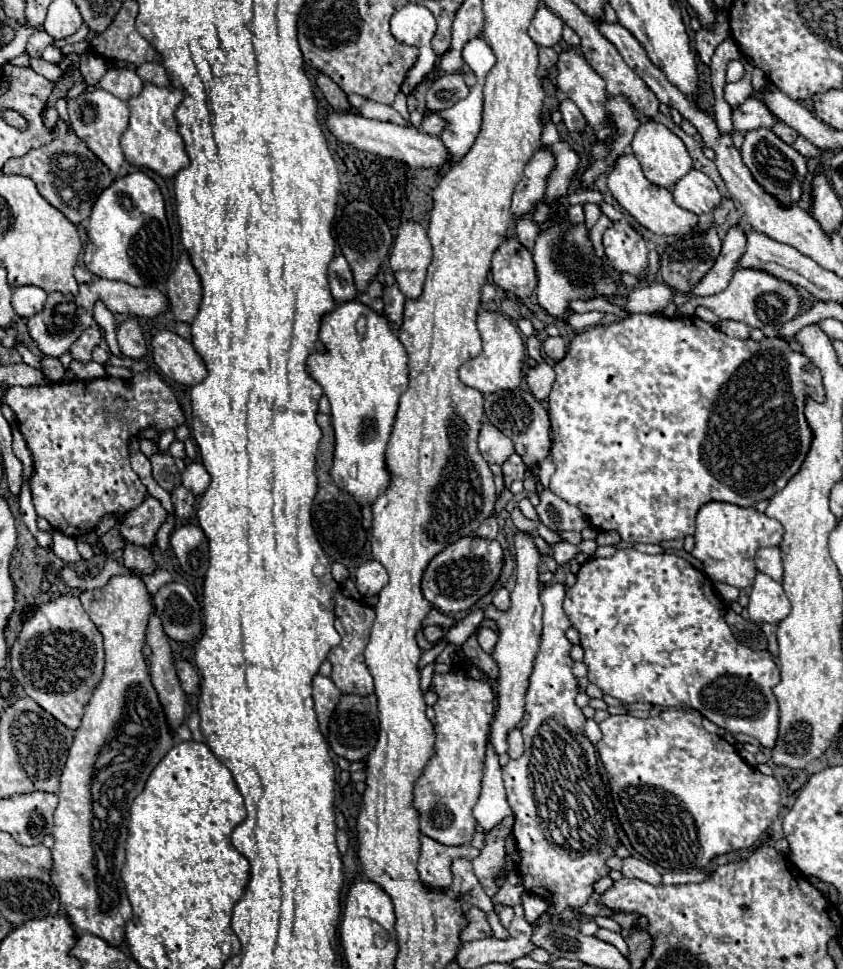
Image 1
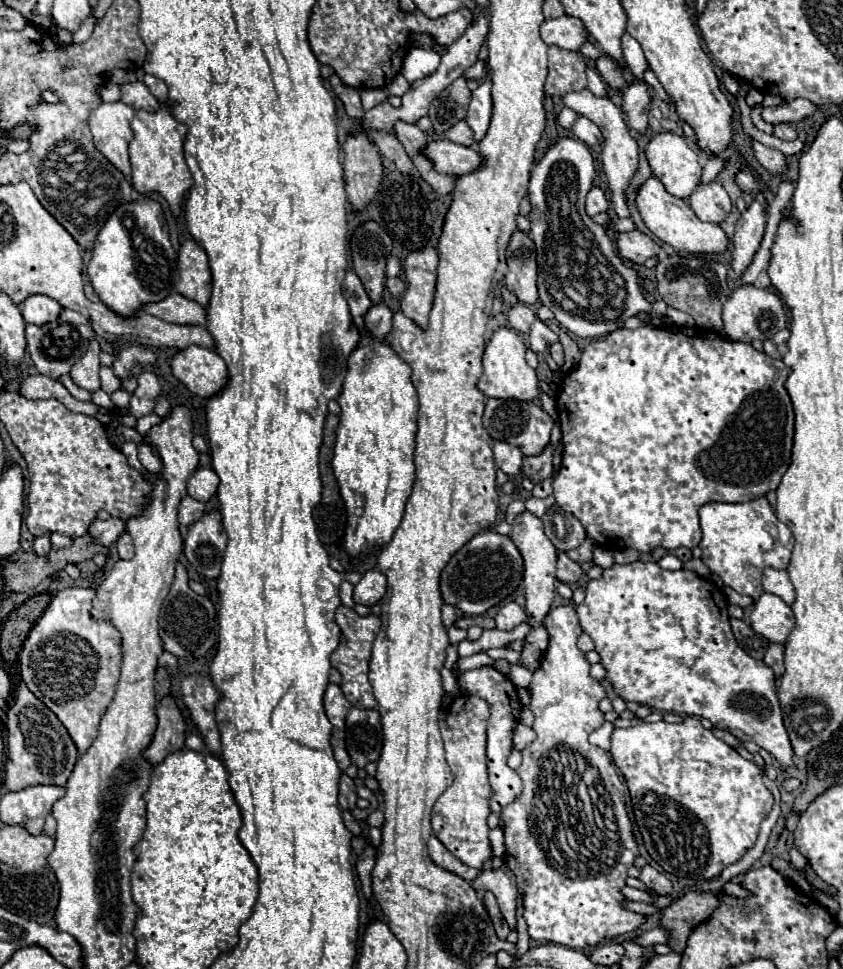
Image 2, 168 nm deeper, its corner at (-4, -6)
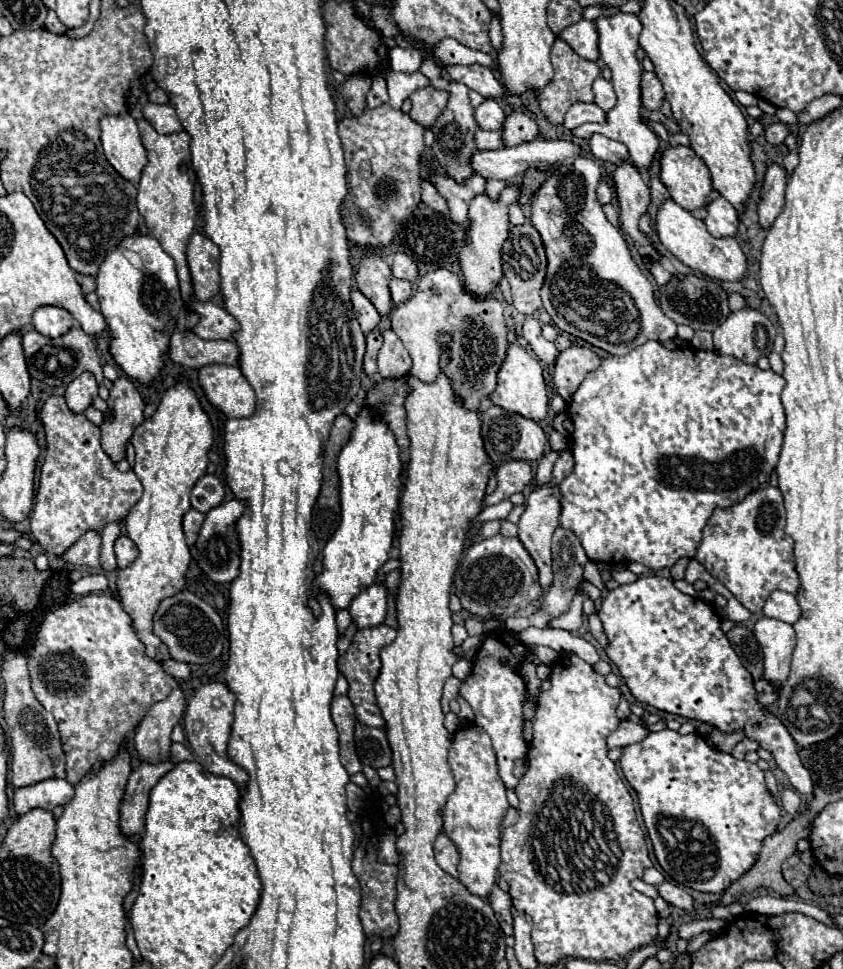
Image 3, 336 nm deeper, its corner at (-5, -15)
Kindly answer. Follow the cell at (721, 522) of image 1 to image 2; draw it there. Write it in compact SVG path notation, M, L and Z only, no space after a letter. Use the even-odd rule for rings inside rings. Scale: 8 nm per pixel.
M766 497L748 503L706 503L700 509L700 529L704 565L718 575L726 587L732 587L754 601L762 595L762 571L766 567L786 569L790 563L792 531L778 521Z

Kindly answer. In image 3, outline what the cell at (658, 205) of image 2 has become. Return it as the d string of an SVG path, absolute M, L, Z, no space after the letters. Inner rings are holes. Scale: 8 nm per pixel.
M671 198L665 200L663 204L659 204L657 216L655 216L655 230L657 230L661 244L691 270L699 270L711 278L729 280L729 282L743 278L743 274L747 270L747 258L741 252L735 238L713 238L707 232L703 220L697 220L691 212L683 210Z

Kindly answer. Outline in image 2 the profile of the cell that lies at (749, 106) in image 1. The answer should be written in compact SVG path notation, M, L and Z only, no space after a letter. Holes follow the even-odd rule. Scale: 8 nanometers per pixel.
M794 99L790 103L782 103L778 107L762 109L762 119L776 125L776 123L796 123L816 111L816 105L808 99Z

